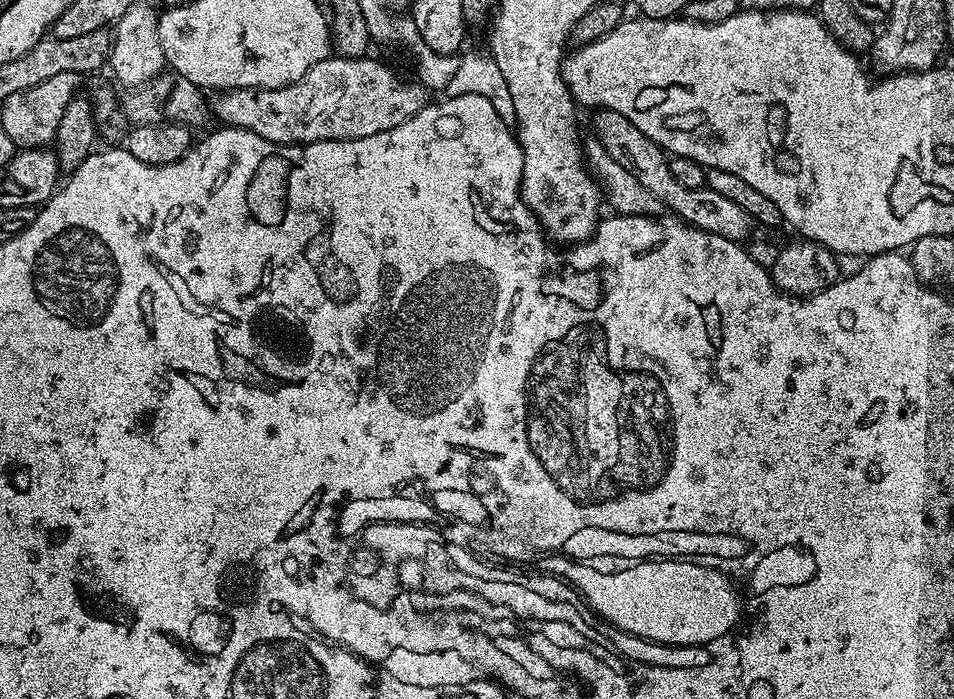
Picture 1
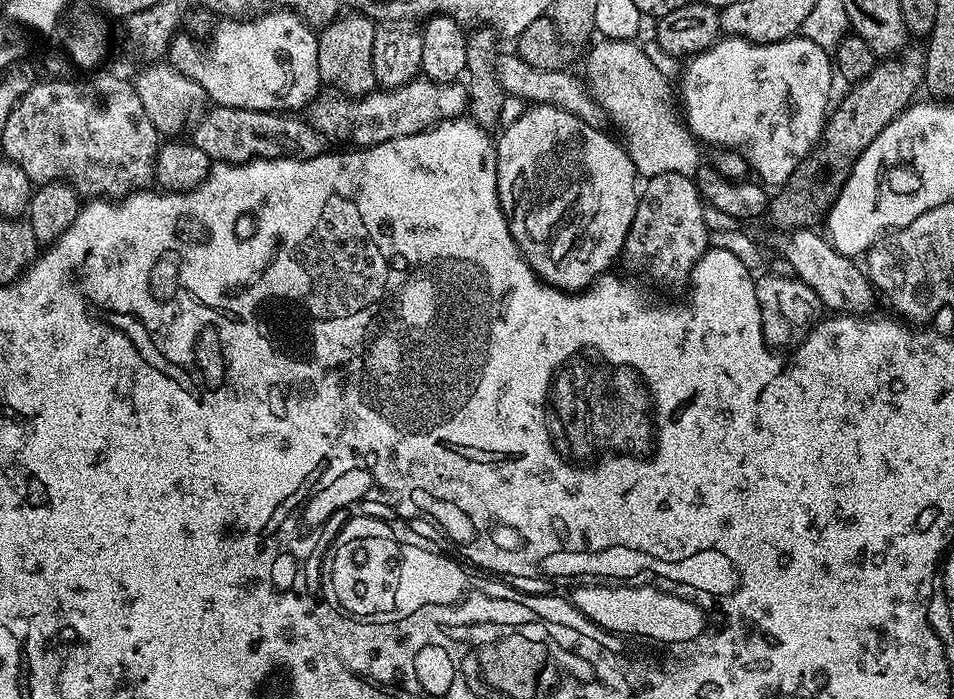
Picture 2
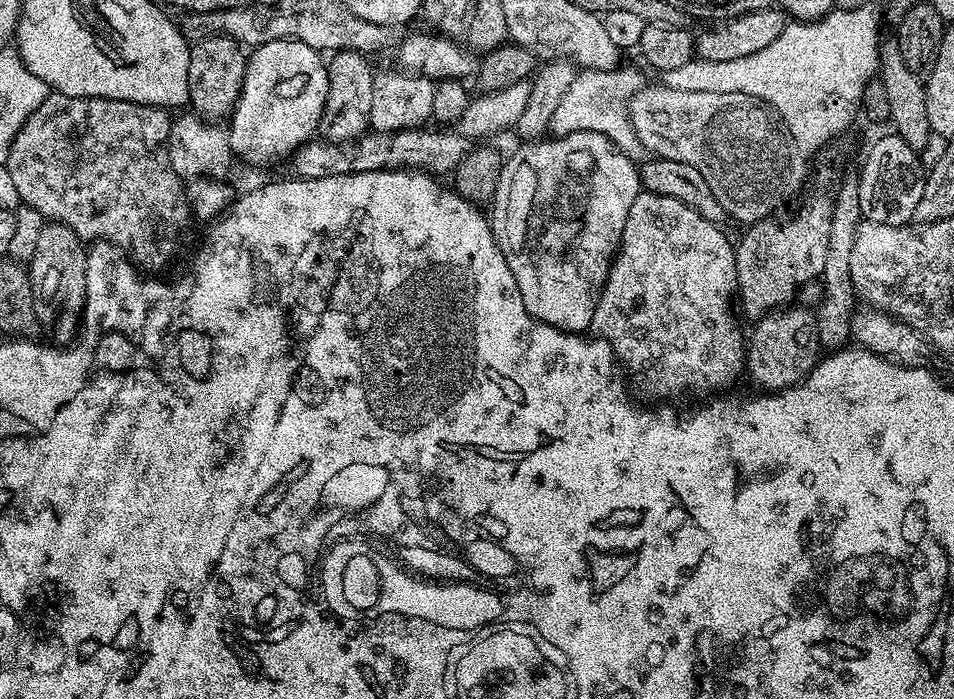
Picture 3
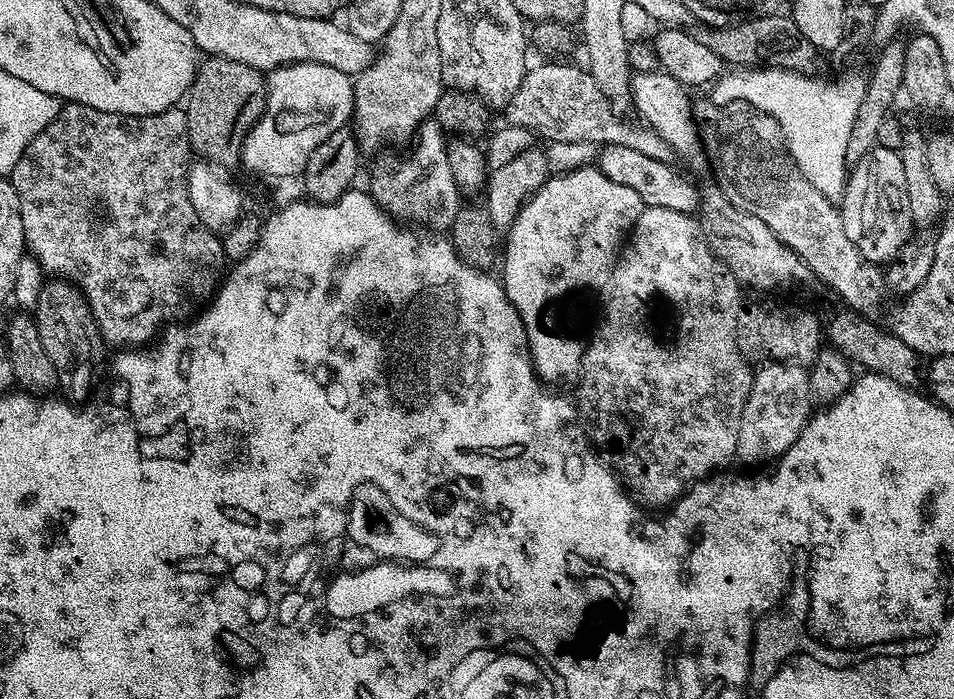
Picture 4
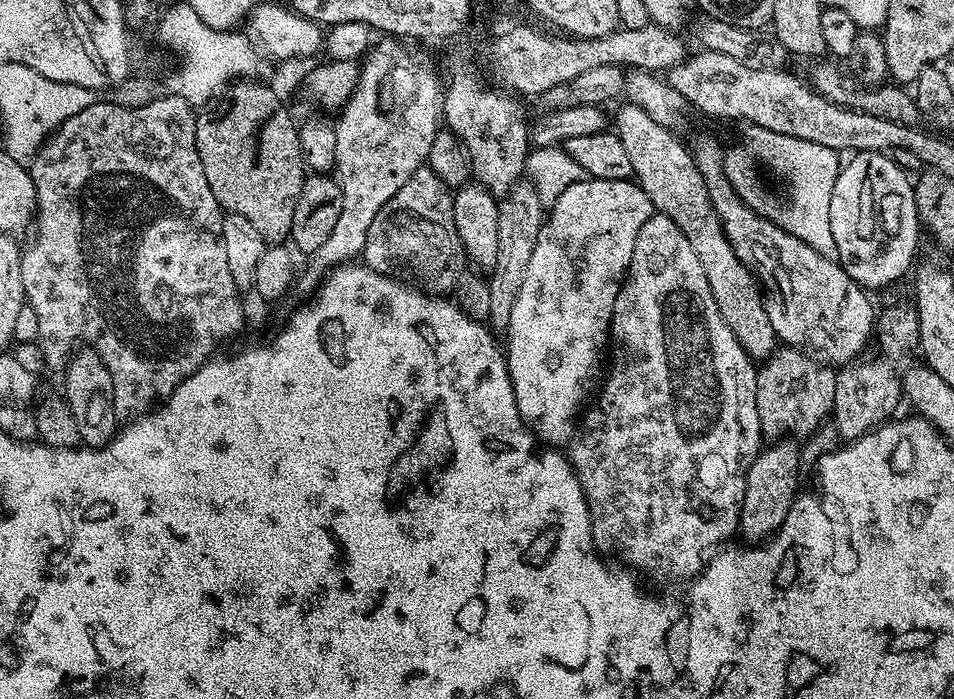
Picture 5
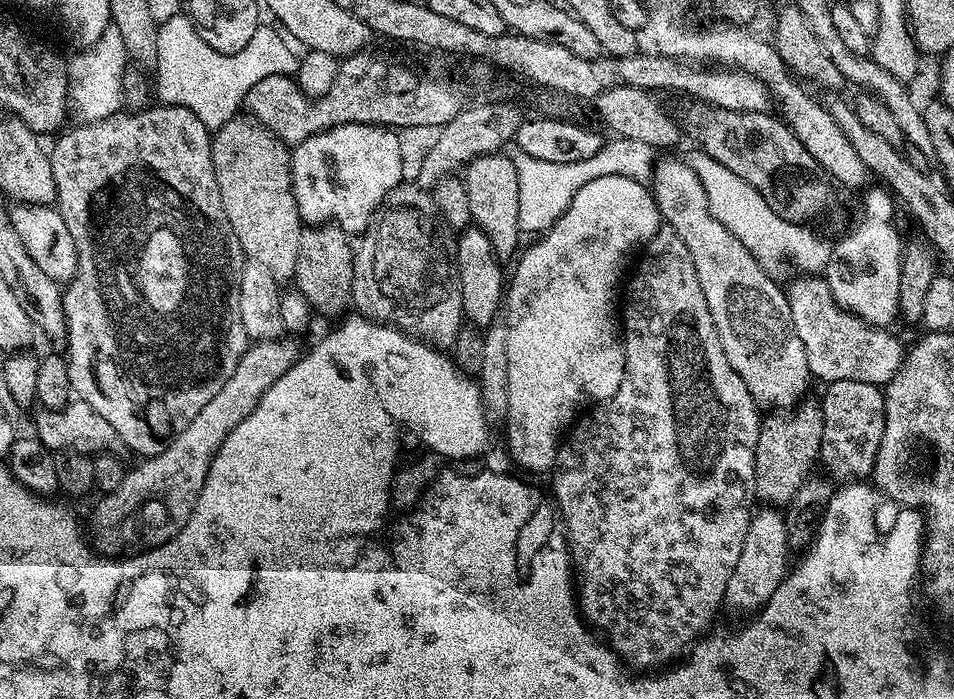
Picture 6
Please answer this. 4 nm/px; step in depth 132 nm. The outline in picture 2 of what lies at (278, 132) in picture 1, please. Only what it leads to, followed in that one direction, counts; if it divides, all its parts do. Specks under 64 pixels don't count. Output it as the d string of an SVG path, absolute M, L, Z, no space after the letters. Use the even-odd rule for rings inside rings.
M417 78L397 88L377 90L355 98L343 94L324 95L317 95L308 105L307 123L329 141L341 140L344 143L341 145L356 148L369 148L394 138L424 132L445 120L463 117L469 107L467 91L459 83L435 84L427 78Z

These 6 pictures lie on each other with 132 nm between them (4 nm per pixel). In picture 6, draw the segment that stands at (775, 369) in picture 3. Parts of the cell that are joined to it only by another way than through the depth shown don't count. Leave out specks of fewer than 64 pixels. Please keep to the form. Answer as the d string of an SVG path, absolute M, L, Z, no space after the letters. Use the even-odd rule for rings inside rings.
M764 506L761 509L761 512L756 510L752 513L752 520L746 530L746 542L742 542L742 554L738 554L738 566L734 566L730 582L726 582L724 604L736 612L759 612L790 571L785 513L772 506Z

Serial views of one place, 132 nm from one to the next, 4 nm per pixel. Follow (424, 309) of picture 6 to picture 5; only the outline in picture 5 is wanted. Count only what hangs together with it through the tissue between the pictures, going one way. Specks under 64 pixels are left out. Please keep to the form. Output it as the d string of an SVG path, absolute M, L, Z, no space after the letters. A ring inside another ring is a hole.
M422 166L409 179L410 188L402 186L398 194L374 214L374 222L370 222L370 230L366 234L366 242L362 253L363 263L383 276L399 278L425 294L444 296L456 287L458 278L466 268L464 247L458 238L458 230L454 230L454 210L452 209L452 192L447 185L436 186L440 181L428 166Z

